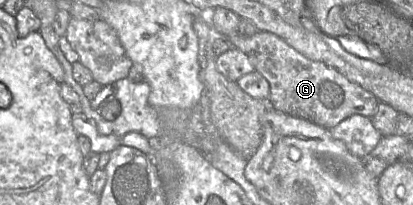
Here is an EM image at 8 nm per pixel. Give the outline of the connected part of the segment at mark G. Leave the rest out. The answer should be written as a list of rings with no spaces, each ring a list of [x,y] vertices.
[[[257,31],[254,35],[245,37],[237,32],[226,38],[232,47],[248,56],[255,71],[268,81],[271,108],[306,119],[326,129],[335,127],[354,114],[369,118],[375,114],[380,101],[372,93],[323,62],[308,59],[277,35]]]

